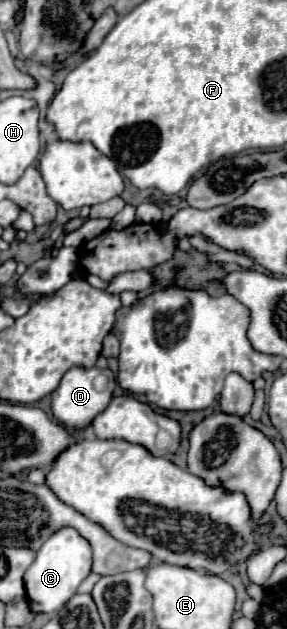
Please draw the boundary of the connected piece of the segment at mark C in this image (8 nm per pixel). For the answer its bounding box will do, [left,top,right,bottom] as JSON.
[24,529,92,613]

